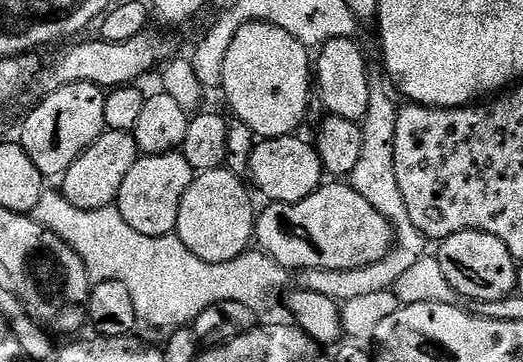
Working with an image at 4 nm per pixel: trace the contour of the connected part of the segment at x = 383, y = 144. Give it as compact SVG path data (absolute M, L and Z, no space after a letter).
M379 83L372 86L370 107L360 125L362 156L359 157L358 164L354 166L350 184L354 191L358 191L358 195L362 195L362 199L366 199L366 203L370 203L392 224L395 247L378 263L370 263L370 267L350 271L312 269L303 274L305 288L318 291L318 295L326 295L339 303L356 299L360 295L391 290L398 282L399 276L409 270L426 253L424 249L426 238L418 231L418 227L414 227L406 211L406 203L398 191L398 175L394 175L394 131L398 127L398 105L392 102L393 94L389 93Z

